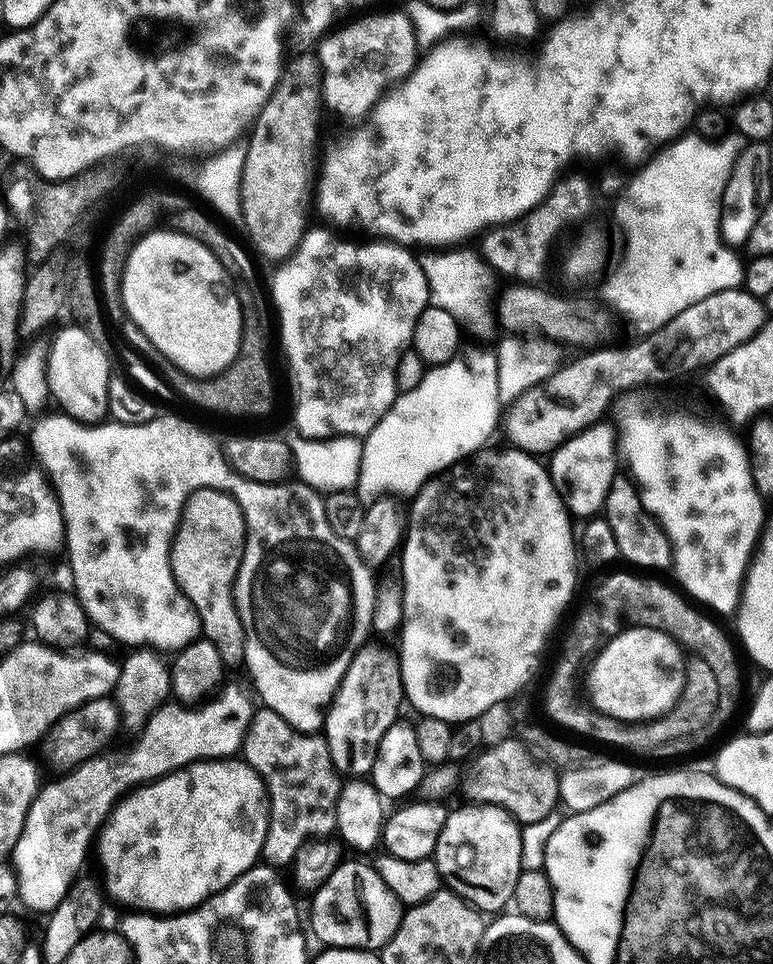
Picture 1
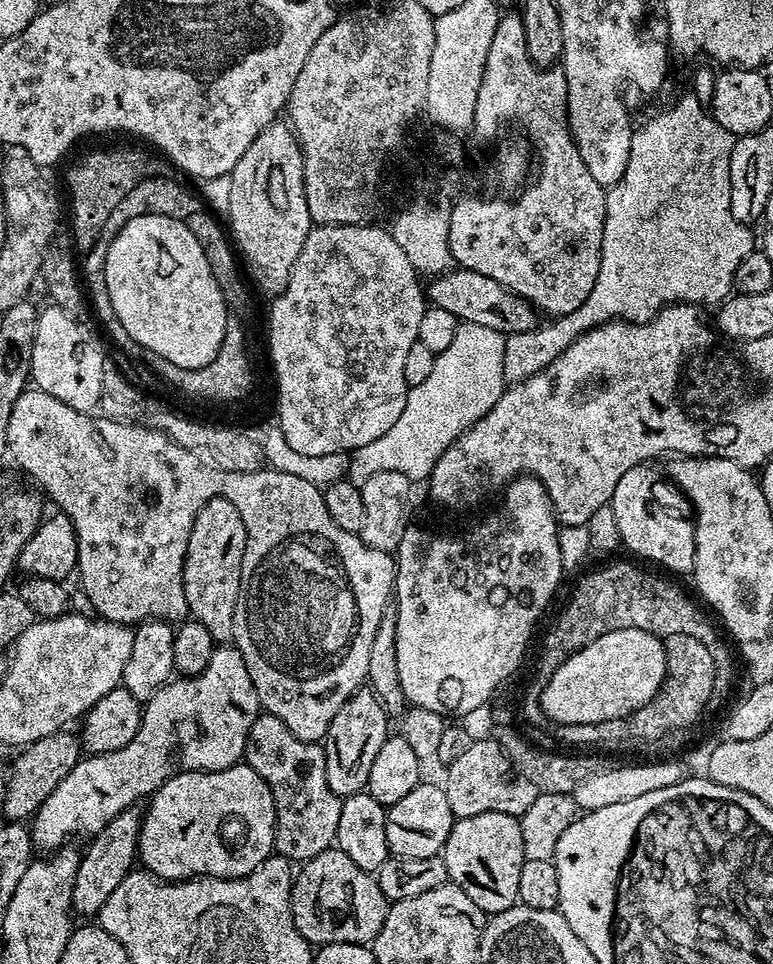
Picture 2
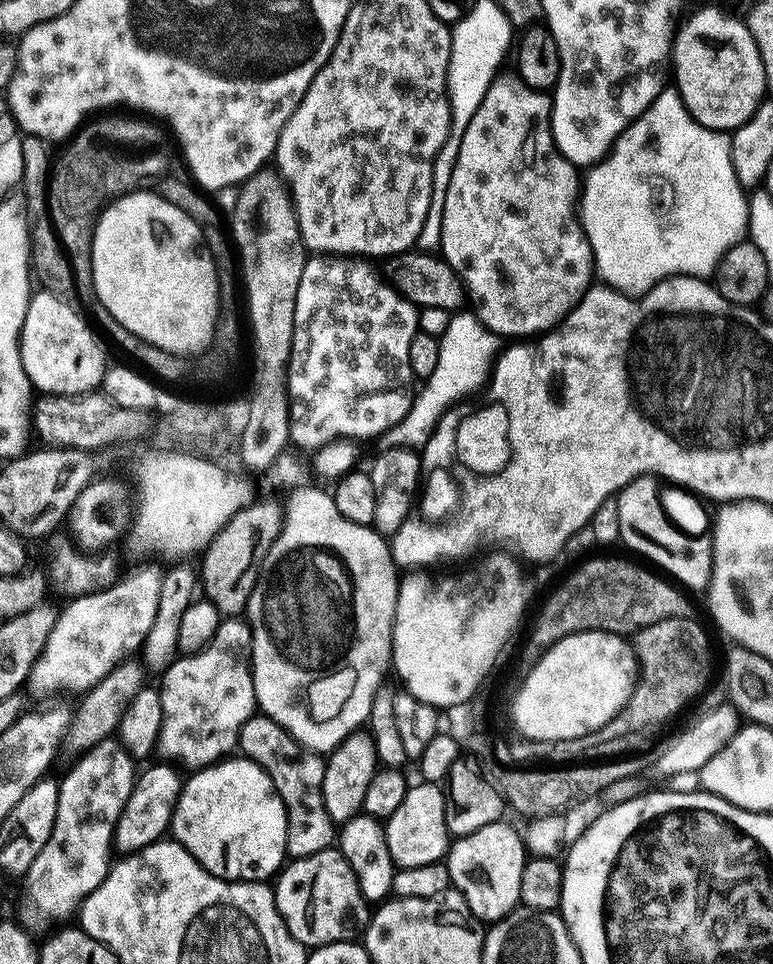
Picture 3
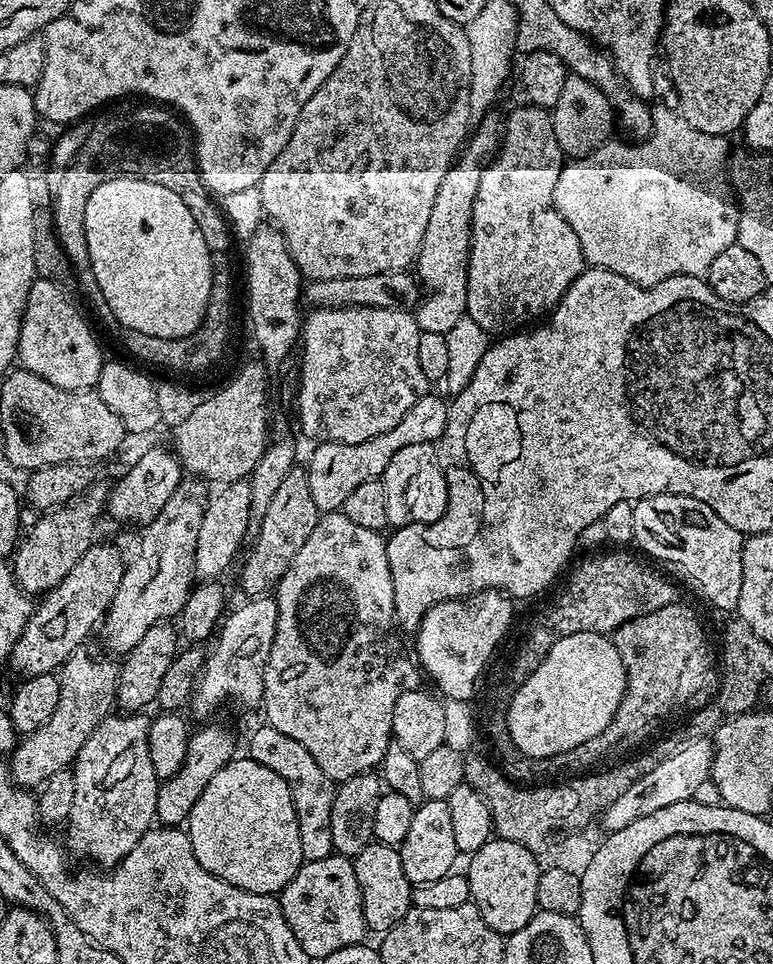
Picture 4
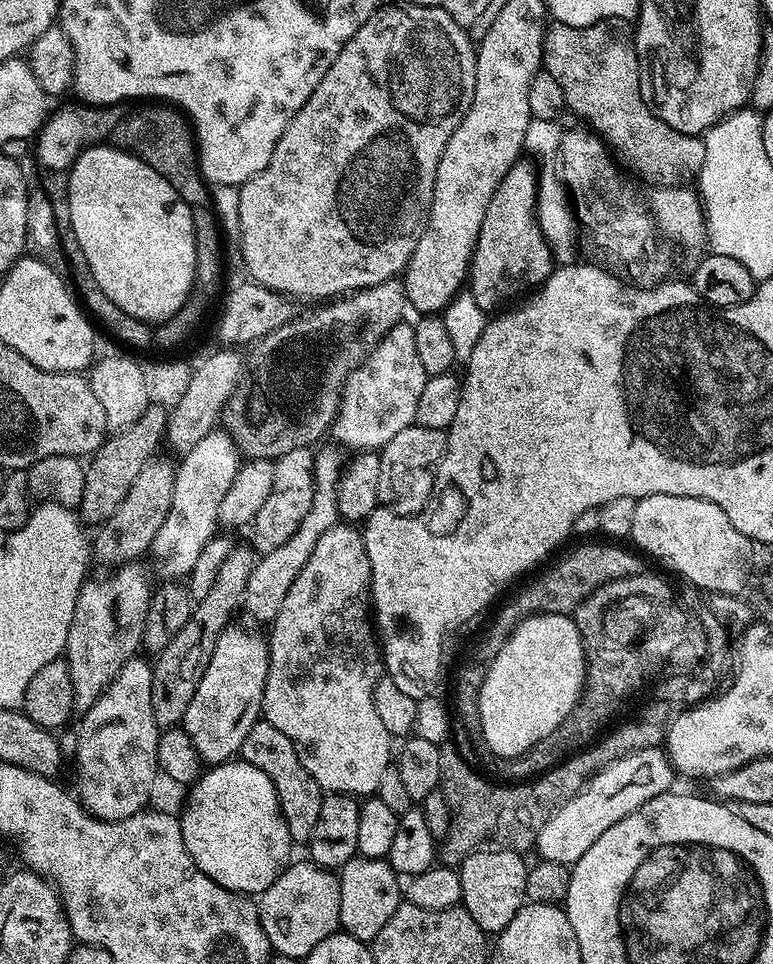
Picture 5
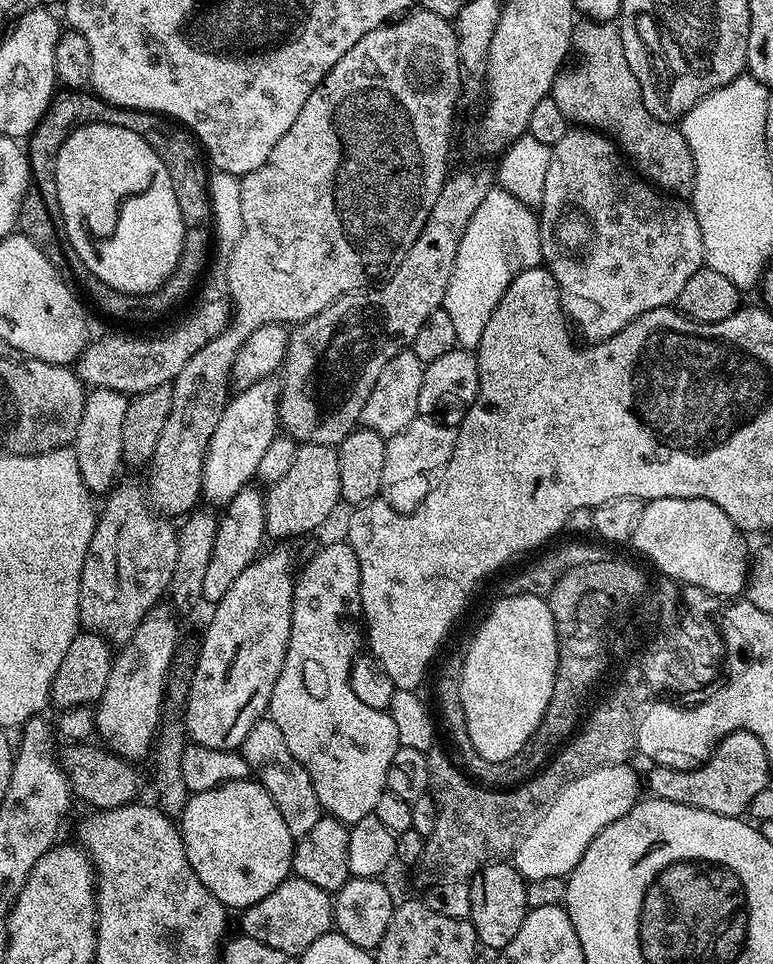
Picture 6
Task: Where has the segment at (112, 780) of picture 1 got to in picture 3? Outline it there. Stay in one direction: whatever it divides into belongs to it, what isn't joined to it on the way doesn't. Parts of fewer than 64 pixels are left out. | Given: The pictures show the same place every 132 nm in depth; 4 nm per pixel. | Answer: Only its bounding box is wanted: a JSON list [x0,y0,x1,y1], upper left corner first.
[158,618,258,770]

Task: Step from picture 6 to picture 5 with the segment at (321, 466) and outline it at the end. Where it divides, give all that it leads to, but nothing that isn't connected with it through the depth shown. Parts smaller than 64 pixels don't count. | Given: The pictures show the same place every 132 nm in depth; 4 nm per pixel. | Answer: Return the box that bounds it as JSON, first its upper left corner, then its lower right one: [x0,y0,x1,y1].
[254,448,316,550]

